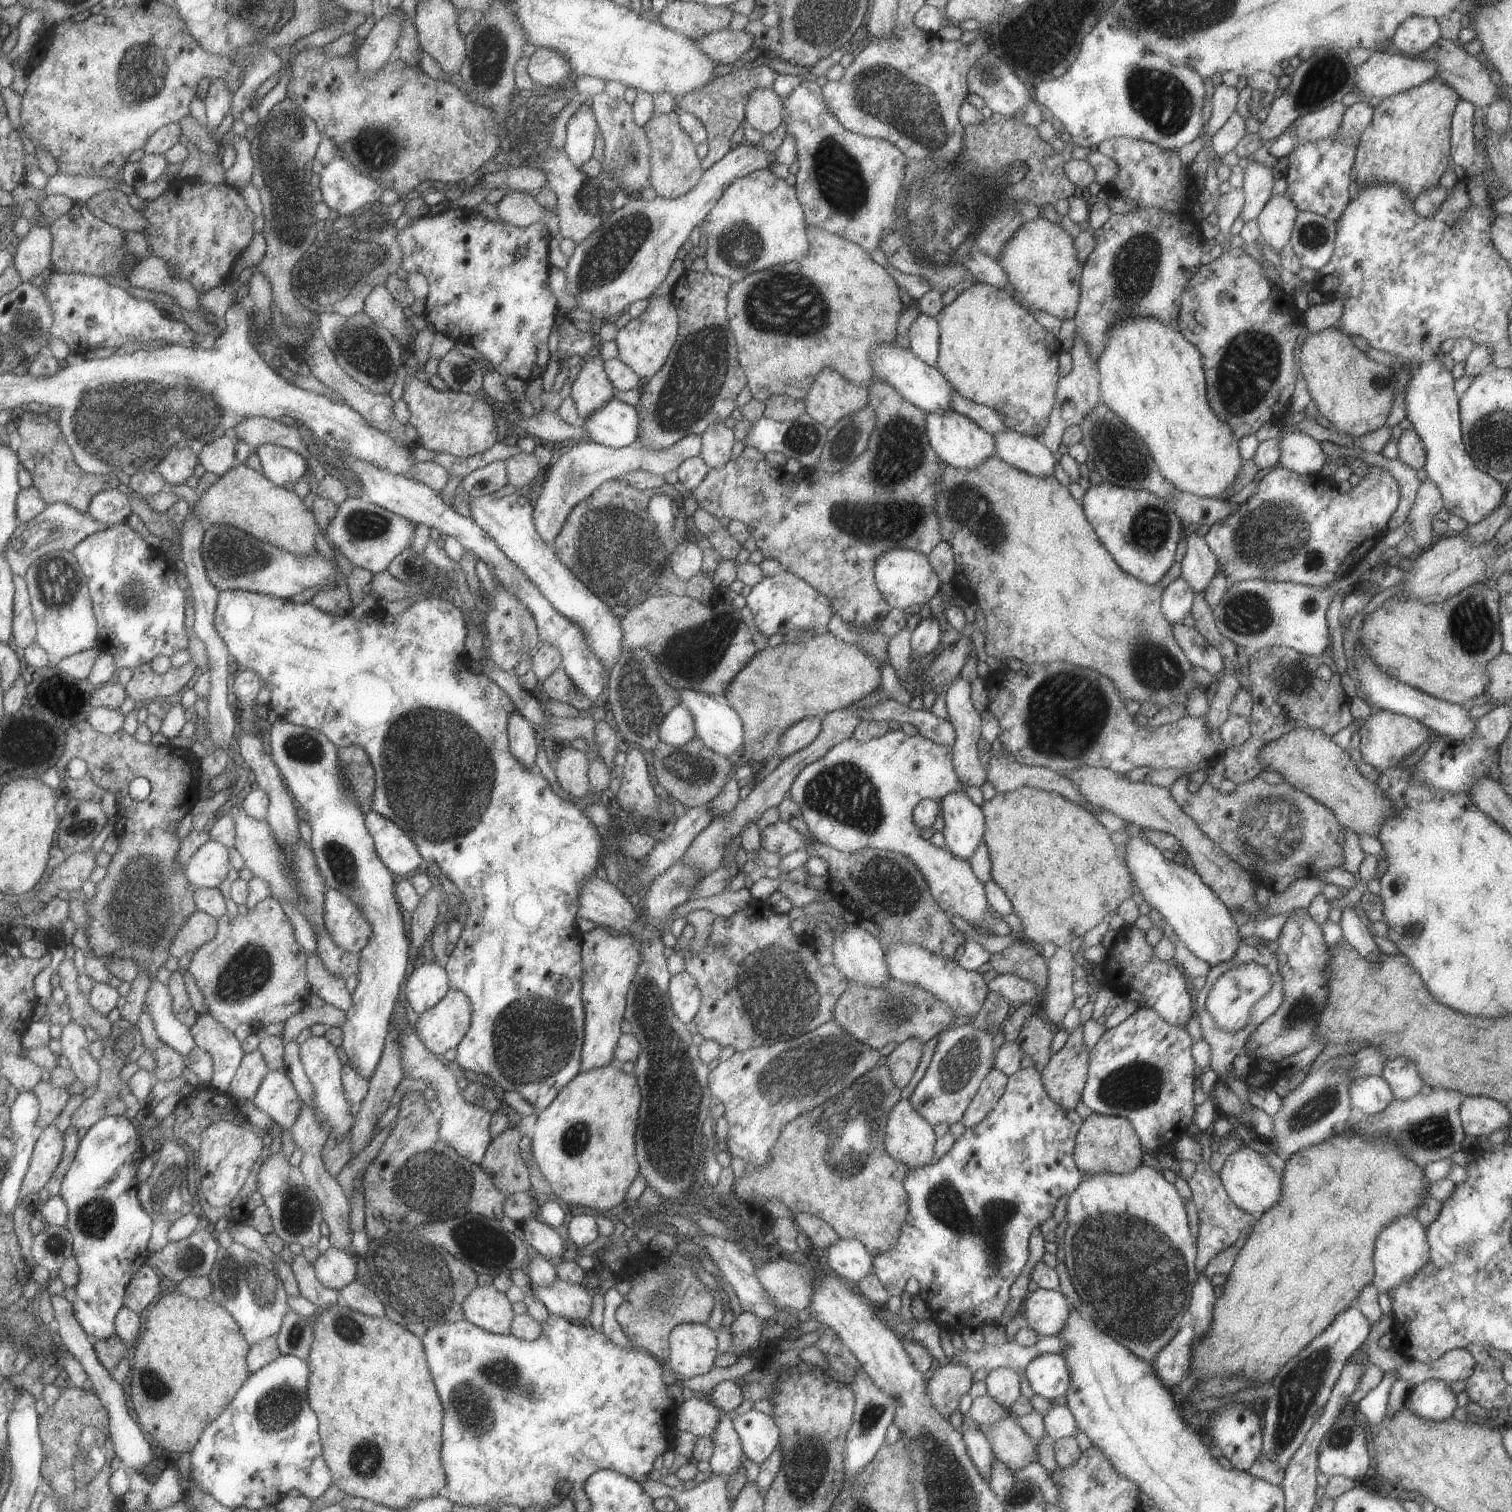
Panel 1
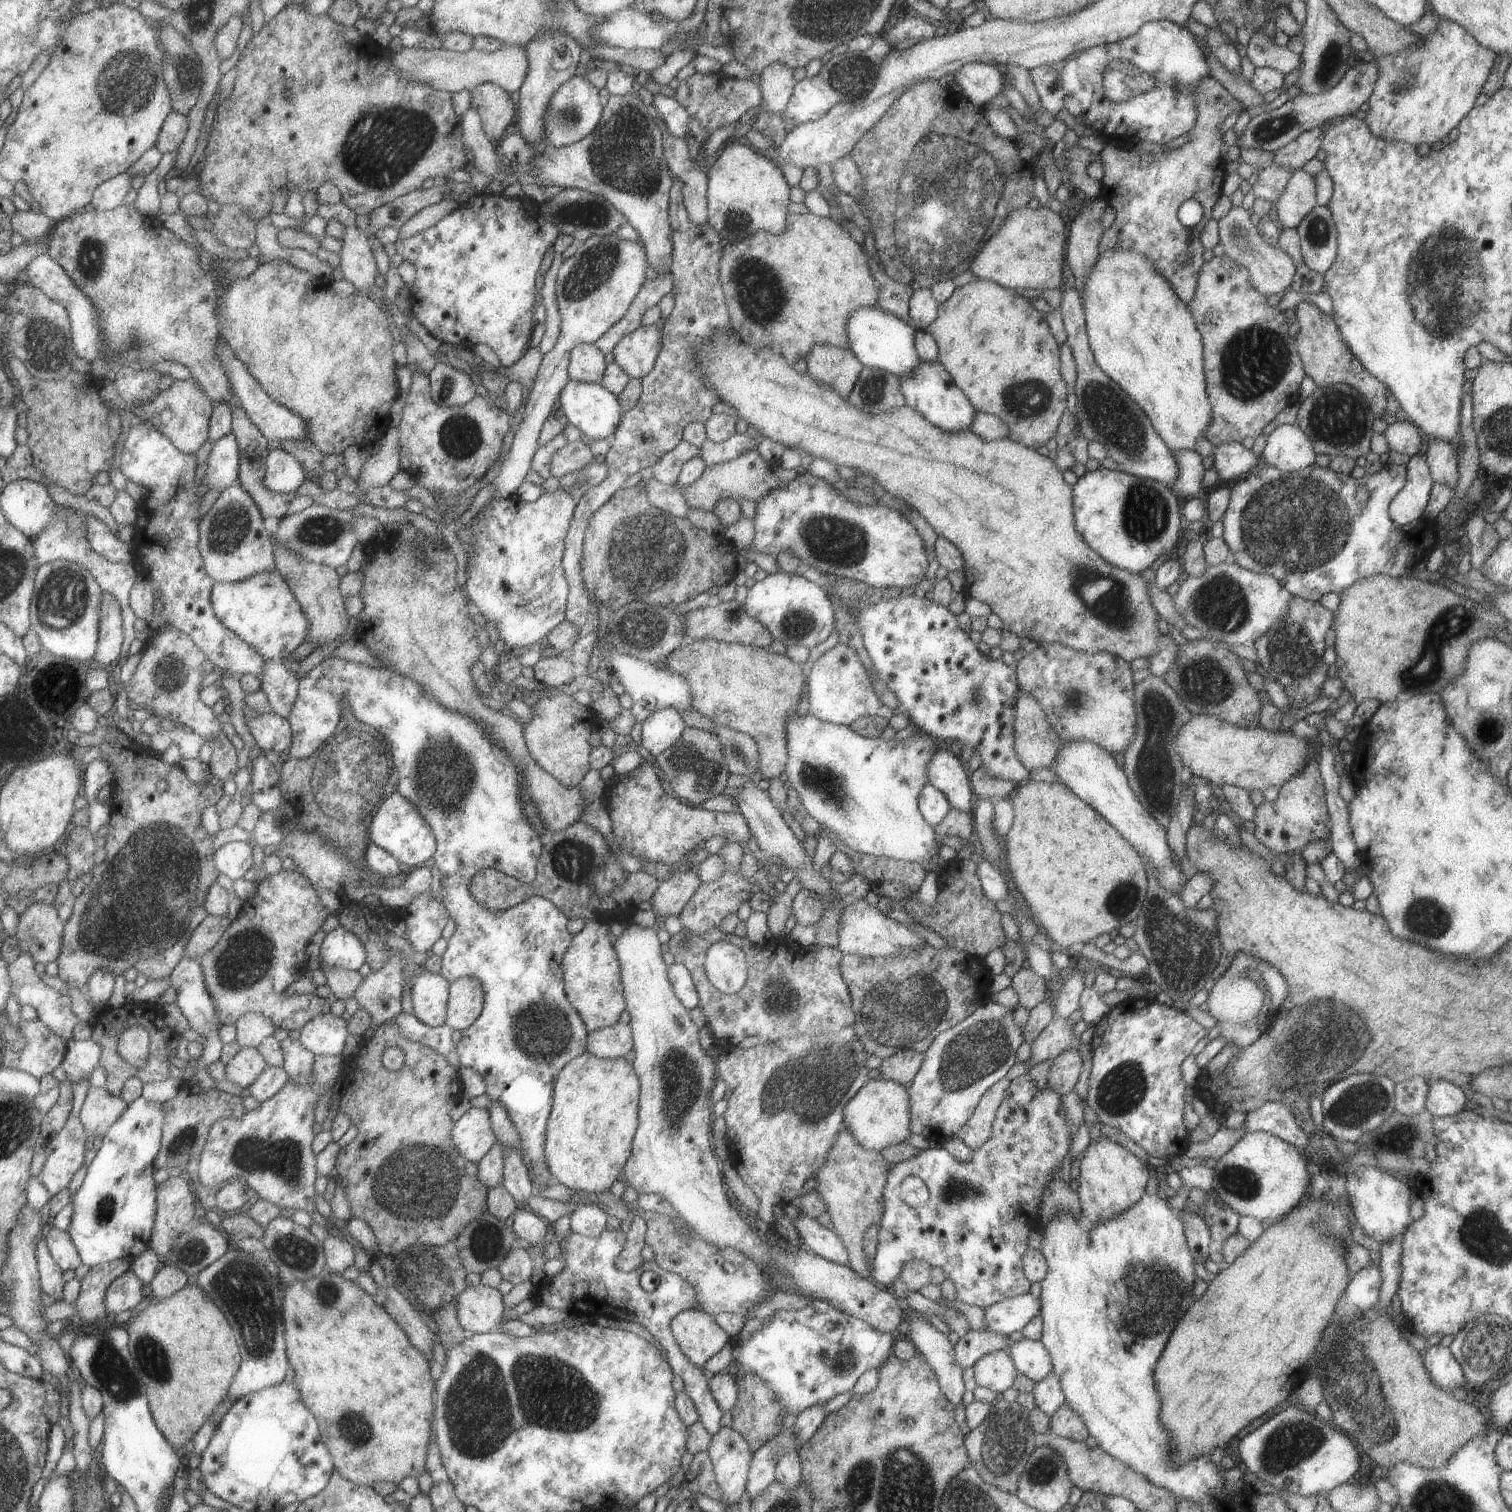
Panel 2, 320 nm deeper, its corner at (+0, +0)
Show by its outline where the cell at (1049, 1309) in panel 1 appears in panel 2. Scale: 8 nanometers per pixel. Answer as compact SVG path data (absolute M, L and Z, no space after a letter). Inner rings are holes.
M1029 1293L998 1301L986 1307L985 1326L987 1331L1008 1336L1021 1331L1027 1322L1040 1314L1040 1301Z

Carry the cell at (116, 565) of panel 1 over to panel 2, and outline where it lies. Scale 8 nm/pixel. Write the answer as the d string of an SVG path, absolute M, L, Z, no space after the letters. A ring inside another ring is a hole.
M89 516L87 522L88 540L90 546L97 554L113 562L123 562L129 564L134 560L130 544L125 544L117 538L115 532L103 523L103 520Z

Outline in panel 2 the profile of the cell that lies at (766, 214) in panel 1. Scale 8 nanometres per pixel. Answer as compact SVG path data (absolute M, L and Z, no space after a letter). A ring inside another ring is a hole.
M728 140L716 156L707 162L706 208L707 223L717 232L722 244L743 240L755 232L783 234L787 230L787 205L790 204L790 187L785 182L780 168L772 161L758 154L744 140Z

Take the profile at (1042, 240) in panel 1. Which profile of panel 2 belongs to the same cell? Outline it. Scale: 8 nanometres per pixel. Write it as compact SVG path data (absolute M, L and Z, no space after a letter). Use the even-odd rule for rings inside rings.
M1048 206L1035 210L1019 208L1012 211L1001 228L983 244L982 250L971 260L969 271L976 279L986 279L1015 291L1058 289L1067 246L1065 230L1062 217Z

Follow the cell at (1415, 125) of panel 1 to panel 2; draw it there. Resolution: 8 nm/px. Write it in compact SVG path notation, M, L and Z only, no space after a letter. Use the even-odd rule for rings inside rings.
M1439 17L1435 32L1421 37L1421 44L1417 44L1415 48L1403 48L1403 52L1397 52L1393 56L1375 59L1379 76L1368 97L1369 108L1364 114L1364 122L1371 136L1377 136L1379 140L1389 140L1389 142L1407 142L1413 148L1417 148L1419 144L1431 146L1433 142L1441 140L1451 129L1457 127L1459 120L1469 110L1474 108L1475 98L1481 93L1481 88L1489 77L1494 57L1493 52L1479 46L1455 22Z

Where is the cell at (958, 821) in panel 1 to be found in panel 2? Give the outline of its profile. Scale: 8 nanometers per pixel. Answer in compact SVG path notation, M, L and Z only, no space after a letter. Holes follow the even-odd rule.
M939 748L927 764L927 779L935 790L945 796L950 809L970 814L974 795L968 769L958 754L952 754L947 748Z

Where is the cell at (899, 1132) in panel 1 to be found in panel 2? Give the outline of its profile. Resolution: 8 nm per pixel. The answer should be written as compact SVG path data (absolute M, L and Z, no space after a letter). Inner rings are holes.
M881 1079L868 1080L864 1086L846 1102L843 1110L842 1125L847 1133L863 1146L863 1149L881 1151L887 1146L906 1142L911 1134L911 1114L909 1113L909 1096L903 1085Z

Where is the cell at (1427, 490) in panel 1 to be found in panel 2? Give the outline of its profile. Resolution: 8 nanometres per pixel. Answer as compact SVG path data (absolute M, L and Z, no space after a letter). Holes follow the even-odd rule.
M1426 439L1425 464L1429 470L1431 480L1437 484L1447 484L1449 490L1455 490L1457 478L1459 478L1457 462L1458 456L1455 456L1455 446L1447 444L1443 440Z

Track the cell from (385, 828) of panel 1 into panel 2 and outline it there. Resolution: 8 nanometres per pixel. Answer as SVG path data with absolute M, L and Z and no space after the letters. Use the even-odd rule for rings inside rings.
M393 792L388 798L382 801L379 810L373 816L368 828L370 841L383 851L389 852L399 863L408 867L419 867L425 860L433 857L435 852L435 836L419 816L417 808L397 792Z

